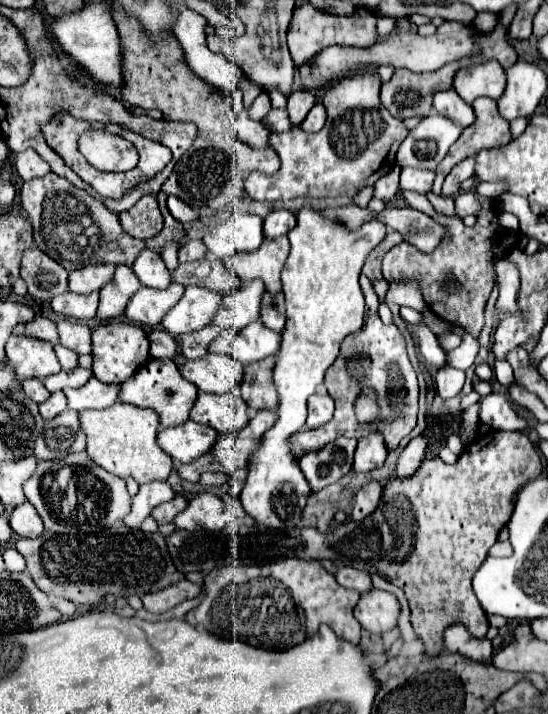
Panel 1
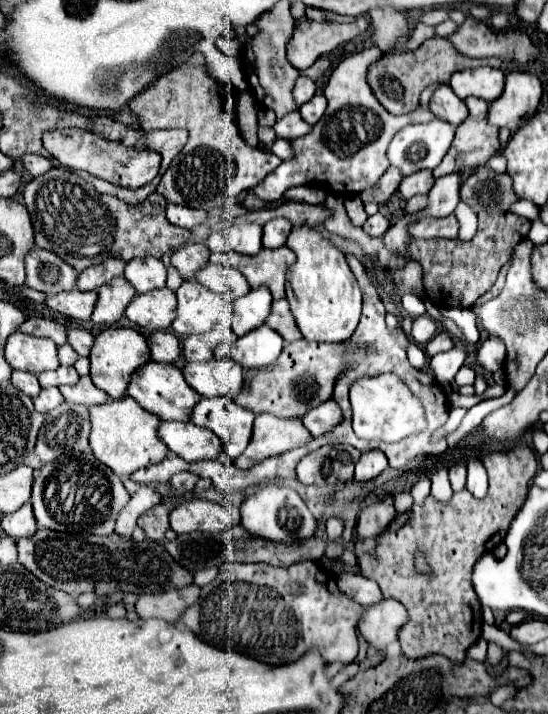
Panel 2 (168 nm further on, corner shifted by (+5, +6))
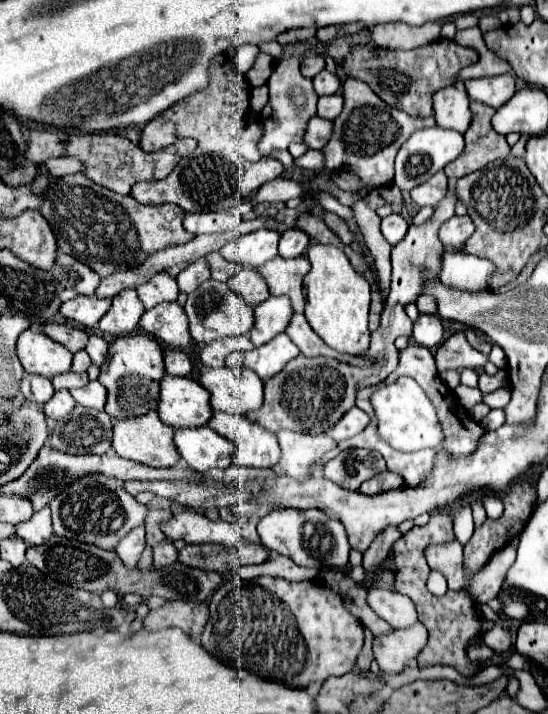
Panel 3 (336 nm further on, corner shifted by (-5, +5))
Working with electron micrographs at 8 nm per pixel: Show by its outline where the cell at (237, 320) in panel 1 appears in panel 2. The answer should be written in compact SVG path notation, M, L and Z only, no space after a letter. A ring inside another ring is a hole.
M267 286L253 288L247 296L241 296L235 302L235 314L233 314L235 334L243 336L243 334L249 334L249 330L263 326L269 316L271 302L273 302L273 296Z

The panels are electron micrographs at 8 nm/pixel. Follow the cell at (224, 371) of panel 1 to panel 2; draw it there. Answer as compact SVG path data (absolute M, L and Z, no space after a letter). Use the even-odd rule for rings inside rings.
M231 358L189 362L183 368L183 376L185 382L203 398L227 396L229 400L235 400L243 388L243 370Z

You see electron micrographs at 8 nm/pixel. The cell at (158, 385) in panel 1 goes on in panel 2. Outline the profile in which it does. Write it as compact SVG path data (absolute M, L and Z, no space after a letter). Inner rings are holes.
M147 362L139 370L135 370L127 386L127 394L135 398L141 404L141 408L159 416L161 420L177 420L177 422L189 422L193 406L201 400L201 396L183 380L179 368L175 368L173 364L159 364L159 362Z

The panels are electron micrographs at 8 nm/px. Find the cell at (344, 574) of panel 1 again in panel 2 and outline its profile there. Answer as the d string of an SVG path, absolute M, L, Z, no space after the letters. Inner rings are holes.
M339 574L337 586L341 592L349 594L349 598L355 598L355 602L363 608L375 606L383 600L383 594L375 580L369 580L361 574Z

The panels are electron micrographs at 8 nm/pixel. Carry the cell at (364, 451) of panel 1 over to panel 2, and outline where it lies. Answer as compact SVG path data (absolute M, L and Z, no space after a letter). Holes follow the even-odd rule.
M373 450L369 454L363 454L355 466L355 482L369 482L377 478L385 468L387 468L387 458L383 452Z

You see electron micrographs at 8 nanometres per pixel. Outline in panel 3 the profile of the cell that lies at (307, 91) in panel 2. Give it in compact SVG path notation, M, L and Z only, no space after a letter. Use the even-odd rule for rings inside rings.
M323 71L323 73L319 73L319 75L313 77L313 87L315 87L315 93L319 97L337 93L339 91L339 85L341 85L339 77L333 75L333 73L329 73L329 71Z

